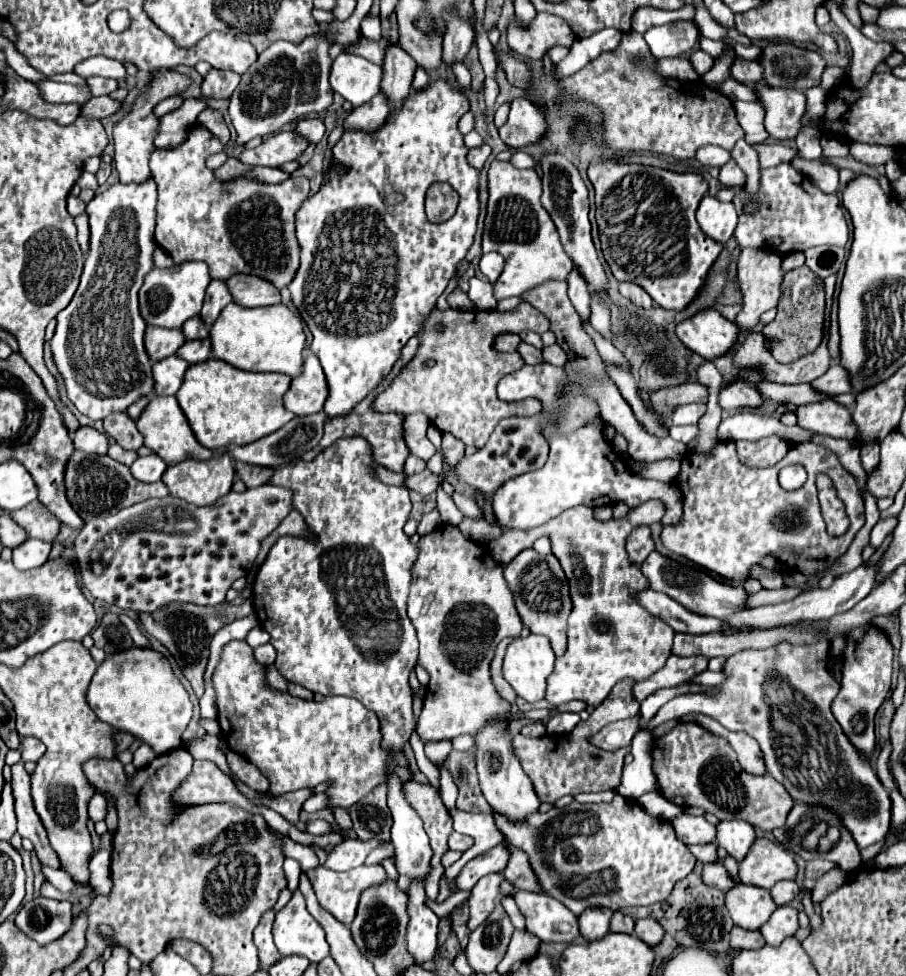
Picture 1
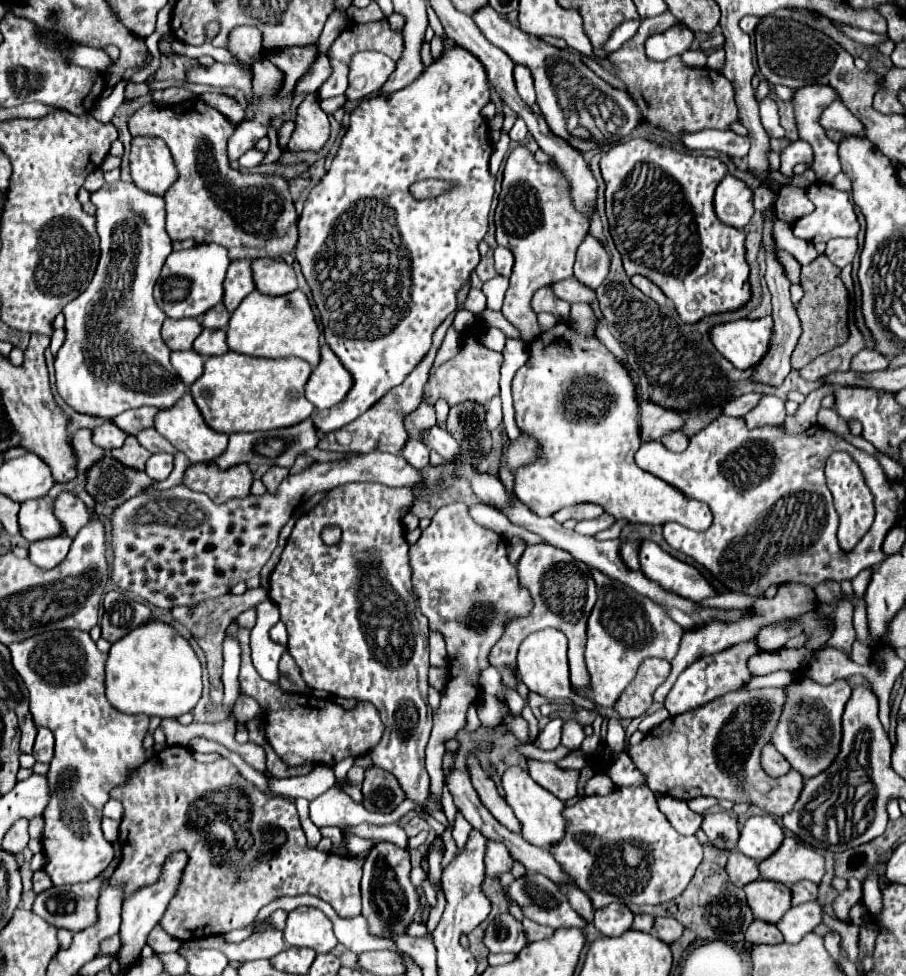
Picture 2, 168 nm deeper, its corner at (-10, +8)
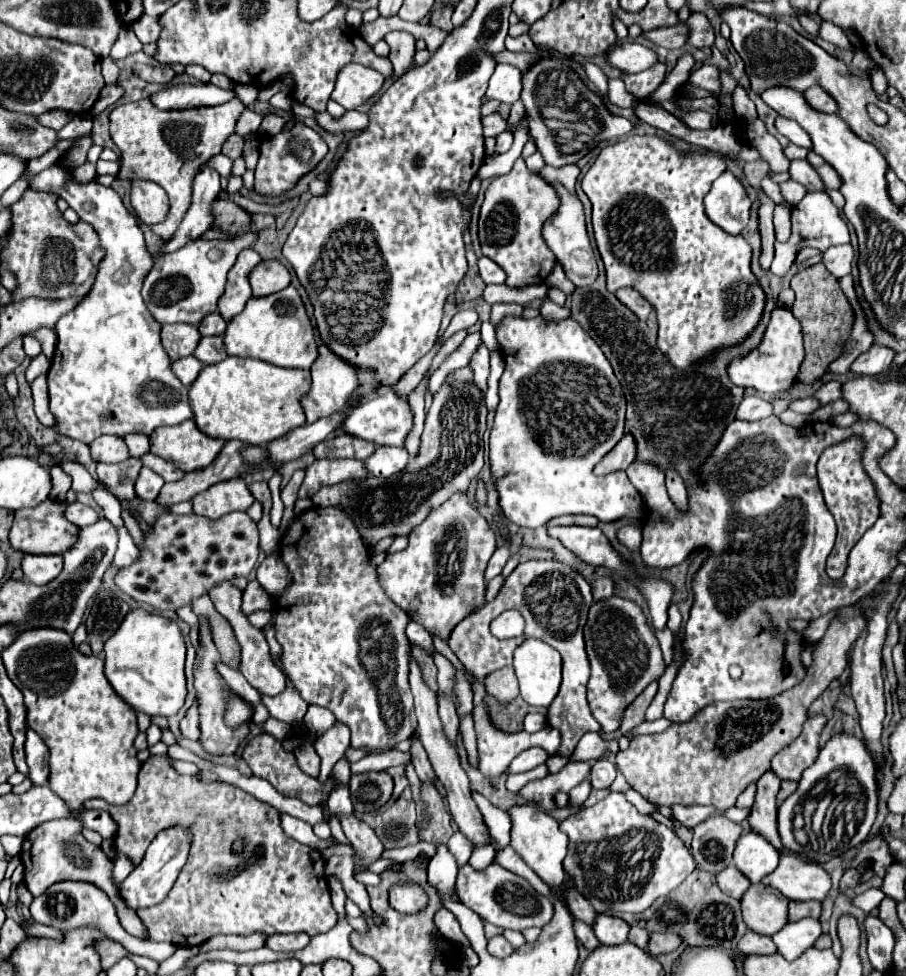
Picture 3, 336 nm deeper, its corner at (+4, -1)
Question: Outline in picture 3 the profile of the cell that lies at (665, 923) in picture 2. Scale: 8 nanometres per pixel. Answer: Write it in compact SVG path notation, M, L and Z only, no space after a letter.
M651 933L649 935L649 943L647 943L647 951L651 955L661 955L661 953L671 953L681 945L681 937L673 935L673 933Z

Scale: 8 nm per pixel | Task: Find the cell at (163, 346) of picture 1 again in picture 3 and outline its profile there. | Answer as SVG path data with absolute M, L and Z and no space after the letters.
M163 325L161 343L171 361L187 357L193 353L201 339L201 333L195 325Z

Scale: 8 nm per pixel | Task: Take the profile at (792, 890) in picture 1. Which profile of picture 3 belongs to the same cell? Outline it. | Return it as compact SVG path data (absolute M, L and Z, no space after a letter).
M789 901L789 921L799 921L803 917L819 917L821 903L819 901Z

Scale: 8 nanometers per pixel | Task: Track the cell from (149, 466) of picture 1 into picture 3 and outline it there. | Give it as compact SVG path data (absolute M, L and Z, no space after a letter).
M143 467L137 477L137 483L135 483L135 493L137 493L137 497L141 497L145 501L153 501L153 499L157 499L157 493L161 491L163 483L165 481L155 471L151 471L149 467Z

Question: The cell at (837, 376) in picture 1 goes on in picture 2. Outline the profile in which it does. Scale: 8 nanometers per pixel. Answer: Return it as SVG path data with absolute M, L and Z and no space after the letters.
M861 350L851 362L851 370L855 372L877 372L877 370L885 370L887 366L889 366L889 358L877 350Z

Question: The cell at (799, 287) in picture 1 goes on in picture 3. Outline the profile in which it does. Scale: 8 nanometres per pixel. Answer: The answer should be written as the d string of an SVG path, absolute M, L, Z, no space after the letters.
M823 263L797 271L797 275L791 279L791 289L795 291L795 303L791 307L791 313L799 319L803 327L803 345L805 345L805 359L797 373L797 381L813 383L825 373L827 365L843 353L843 345L853 325L853 311L841 289L837 291L837 279L825 269Z

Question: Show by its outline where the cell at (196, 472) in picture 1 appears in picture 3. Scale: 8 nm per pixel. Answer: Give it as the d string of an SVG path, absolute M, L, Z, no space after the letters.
M241 477L229 479L213 485L209 491L193 497L193 513L203 515L207 519L219 519L231 511L247 511L253 503L253 495L249 493L245 481Z

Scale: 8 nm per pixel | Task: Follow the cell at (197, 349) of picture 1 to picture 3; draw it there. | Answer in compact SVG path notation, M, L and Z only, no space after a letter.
M201 337L197 349L193 355L203 363L203 365L213 365L219 363L227 357L225 347L223 347L223 337Z

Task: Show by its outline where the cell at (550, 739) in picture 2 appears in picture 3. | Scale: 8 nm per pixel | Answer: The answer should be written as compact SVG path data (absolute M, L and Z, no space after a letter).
M527 749L525 753L519 753L519 757L515 757L509 765L509 771L511 773L523 773L523 771L529 771L529 769L535 769L537 765L545 763L547 761L547 753L543 749Z

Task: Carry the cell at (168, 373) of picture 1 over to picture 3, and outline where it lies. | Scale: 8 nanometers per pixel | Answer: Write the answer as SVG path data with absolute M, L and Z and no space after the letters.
M191 355L185 357L185 359L177 359L177 361L171 365L173 373L177 375L177 379L179 379L183 385L191 385L191 383L197 379L201 367L203 367L203 365L201 365L195 357L191 357Z

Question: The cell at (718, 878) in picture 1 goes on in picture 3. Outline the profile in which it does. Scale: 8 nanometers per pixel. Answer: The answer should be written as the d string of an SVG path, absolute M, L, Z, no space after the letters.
M729 865L717 875L717 885L723 893L729 893L729 897L741 899L743 893L749 889L751 881L735 865Z

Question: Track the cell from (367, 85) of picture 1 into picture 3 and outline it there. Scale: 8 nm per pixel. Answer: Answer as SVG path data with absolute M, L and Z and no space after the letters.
M357 63L345 65L345 69L341 69L341 73L337 75L337 85L331 93L331 99L345 109L357 109L381 89L383 81L385 77L381 77L381 73L377 73L375 69Z

